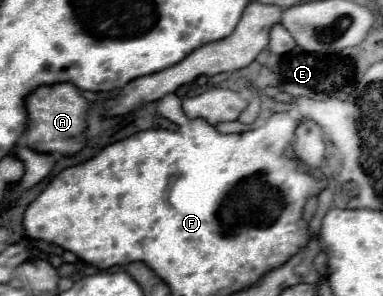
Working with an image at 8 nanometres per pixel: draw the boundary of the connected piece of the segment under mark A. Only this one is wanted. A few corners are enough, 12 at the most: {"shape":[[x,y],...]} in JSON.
{"shape":[[72,83],[28,93],[28,147],[78,153],[88,103]]}

